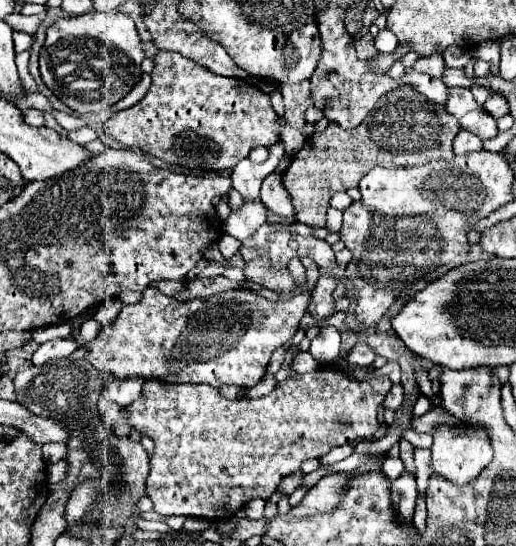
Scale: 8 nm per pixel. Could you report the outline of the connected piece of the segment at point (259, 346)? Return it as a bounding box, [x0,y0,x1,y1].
[69,287,309,389]

